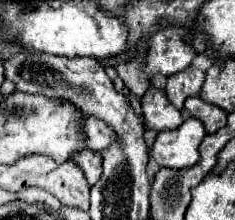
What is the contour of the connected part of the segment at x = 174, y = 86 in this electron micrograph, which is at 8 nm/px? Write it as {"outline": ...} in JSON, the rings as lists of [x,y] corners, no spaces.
{"outline":[[[188,66],[186,70],[182,72],[176,72],[168,78],[168,84],[166,84],[166,96],[168,100],[178,108],[182,110],[184,108],[184,100],[188,96],[194,96],[194,94],[200,94],[200,88],[202,88],[202,82],[204,82],[204,72],[194,68],[194,66]]]}

